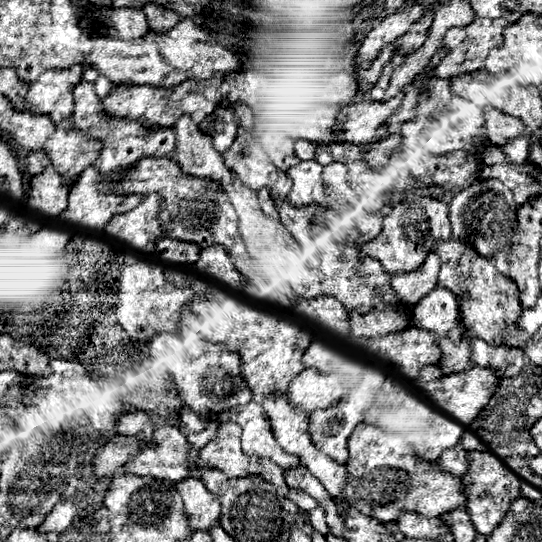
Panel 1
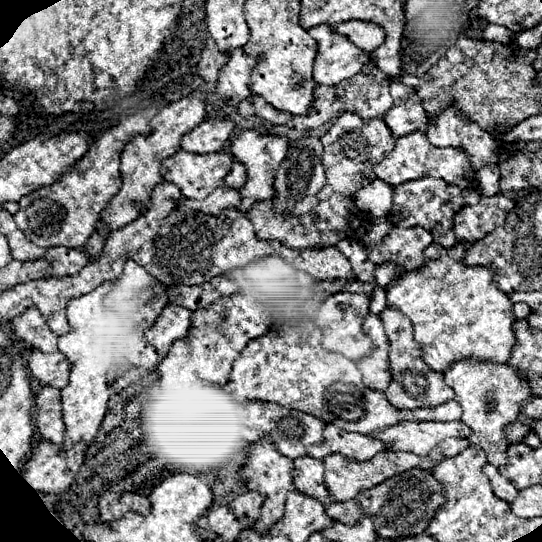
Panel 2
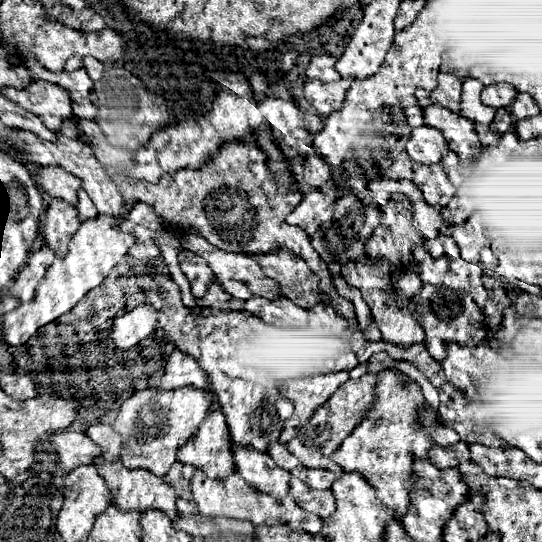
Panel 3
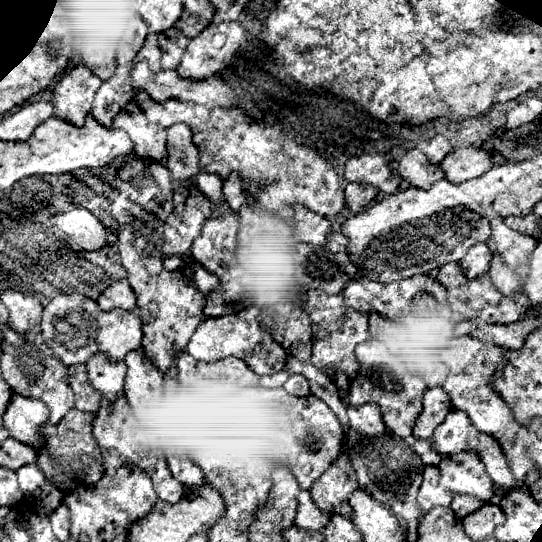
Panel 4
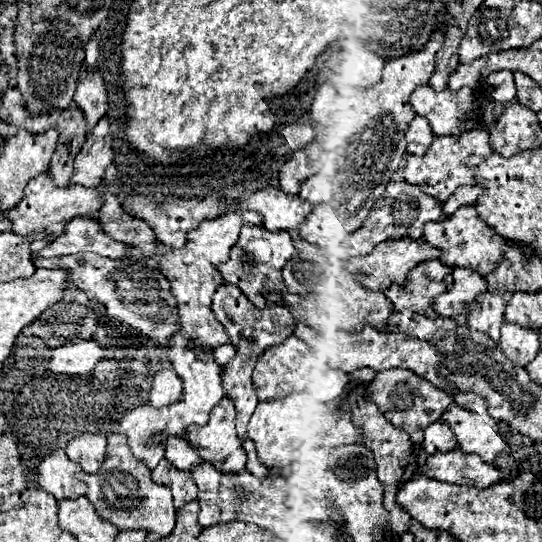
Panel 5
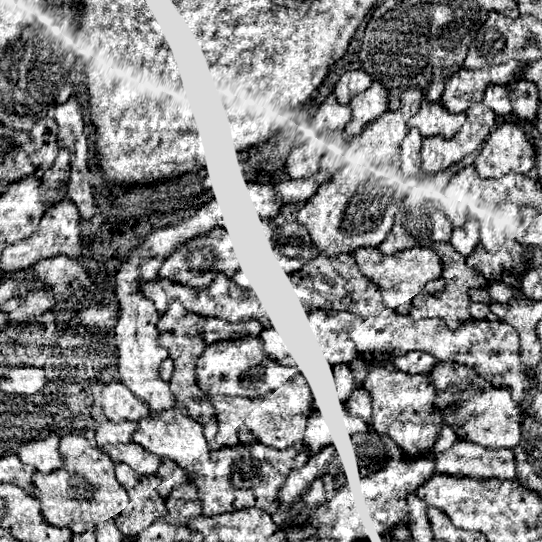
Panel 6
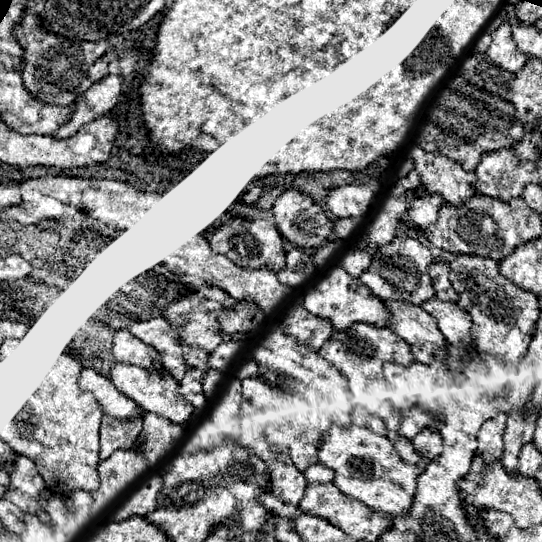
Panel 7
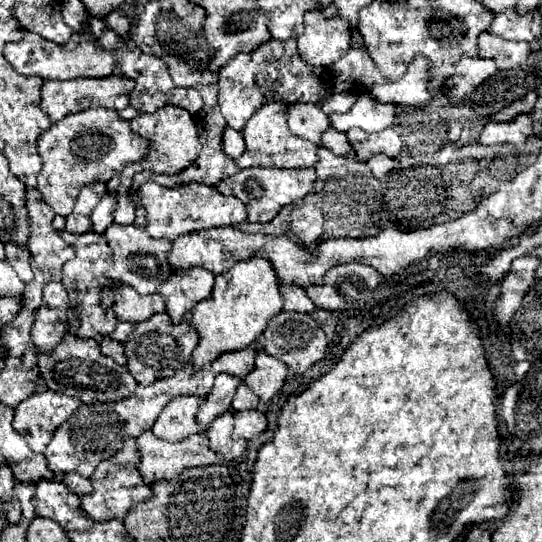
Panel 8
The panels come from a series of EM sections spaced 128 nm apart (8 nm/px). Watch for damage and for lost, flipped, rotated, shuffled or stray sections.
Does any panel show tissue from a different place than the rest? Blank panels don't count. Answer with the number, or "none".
none

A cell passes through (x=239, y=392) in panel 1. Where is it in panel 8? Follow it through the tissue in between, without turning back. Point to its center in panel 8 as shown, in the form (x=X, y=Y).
(x=387, y=141)

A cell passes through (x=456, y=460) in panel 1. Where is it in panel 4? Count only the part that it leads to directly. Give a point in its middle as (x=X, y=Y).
(x=265, y=537)

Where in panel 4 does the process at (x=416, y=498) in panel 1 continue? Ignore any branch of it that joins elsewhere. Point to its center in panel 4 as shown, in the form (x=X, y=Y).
(x=166, y=528)

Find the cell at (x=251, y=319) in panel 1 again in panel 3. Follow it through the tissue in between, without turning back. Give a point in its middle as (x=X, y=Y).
(x=236, y=346)

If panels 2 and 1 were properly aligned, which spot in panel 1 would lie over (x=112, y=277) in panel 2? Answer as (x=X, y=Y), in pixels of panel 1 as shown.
(x=118, y=202)

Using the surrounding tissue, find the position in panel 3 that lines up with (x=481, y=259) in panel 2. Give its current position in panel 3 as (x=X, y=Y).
(x=456, y=393)

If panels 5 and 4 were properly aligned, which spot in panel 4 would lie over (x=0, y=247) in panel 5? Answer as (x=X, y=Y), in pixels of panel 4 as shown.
(x=70, y=86)

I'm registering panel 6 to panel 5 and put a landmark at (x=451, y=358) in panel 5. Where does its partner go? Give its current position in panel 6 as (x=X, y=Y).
(x=497, y=360)

